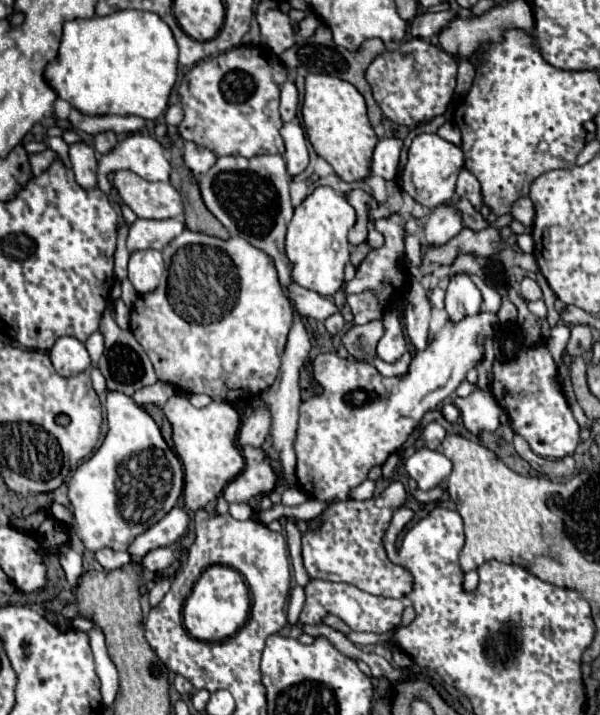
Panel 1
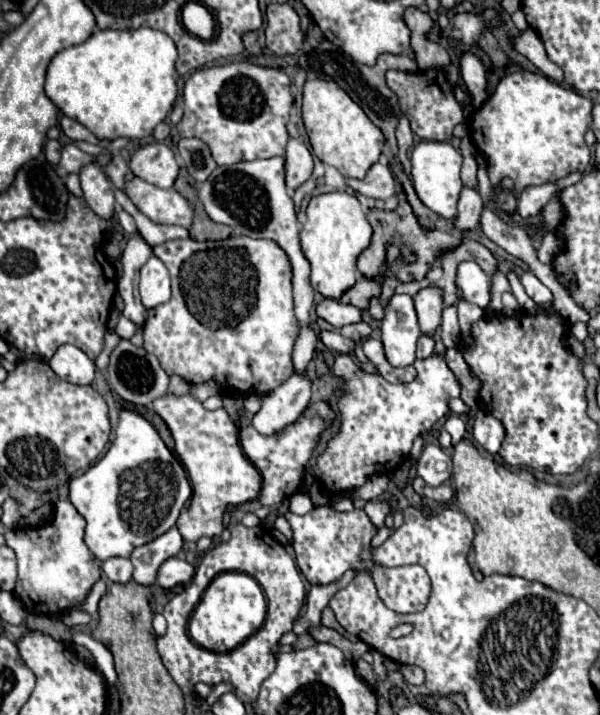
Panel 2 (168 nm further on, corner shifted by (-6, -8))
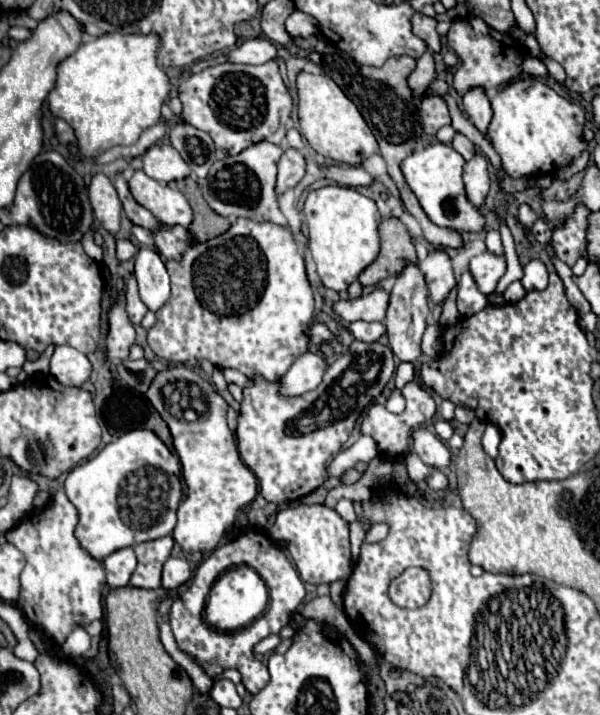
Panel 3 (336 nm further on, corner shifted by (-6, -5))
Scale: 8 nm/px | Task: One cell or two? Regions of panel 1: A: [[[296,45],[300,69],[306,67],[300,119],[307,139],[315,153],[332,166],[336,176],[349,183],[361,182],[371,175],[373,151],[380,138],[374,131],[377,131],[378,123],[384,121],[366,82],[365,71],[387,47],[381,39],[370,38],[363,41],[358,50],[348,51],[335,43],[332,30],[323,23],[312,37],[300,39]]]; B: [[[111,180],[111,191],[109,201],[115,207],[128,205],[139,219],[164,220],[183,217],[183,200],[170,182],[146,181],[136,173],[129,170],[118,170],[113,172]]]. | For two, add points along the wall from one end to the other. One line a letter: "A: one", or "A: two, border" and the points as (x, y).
A: two, border (306, 74), (331, 74), (347, 80), (363, 96), (368, 120), (376, 127)
B: one

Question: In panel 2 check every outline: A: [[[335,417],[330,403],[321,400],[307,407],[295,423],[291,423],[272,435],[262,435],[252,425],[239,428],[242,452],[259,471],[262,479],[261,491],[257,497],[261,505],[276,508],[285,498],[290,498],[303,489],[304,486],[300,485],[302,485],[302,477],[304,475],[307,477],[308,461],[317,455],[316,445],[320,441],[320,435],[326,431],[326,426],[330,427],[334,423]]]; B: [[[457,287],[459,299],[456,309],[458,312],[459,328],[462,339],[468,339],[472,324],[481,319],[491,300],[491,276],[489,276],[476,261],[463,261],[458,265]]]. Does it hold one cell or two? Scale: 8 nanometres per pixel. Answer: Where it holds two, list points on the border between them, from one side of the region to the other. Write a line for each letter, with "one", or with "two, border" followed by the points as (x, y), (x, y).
A: one
B: two, border (459, 298), (462, 297), (470, 302), (474, 302), (484, 311)

